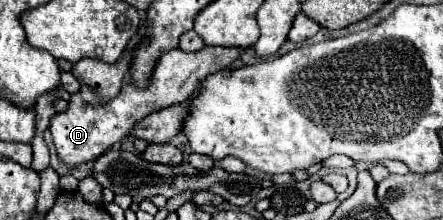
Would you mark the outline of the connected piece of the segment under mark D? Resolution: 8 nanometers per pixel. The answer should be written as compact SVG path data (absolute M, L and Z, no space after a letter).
M205 46L199 52L183 52L181 48L173 48L163 52L153 68L153 74L145 88L135 86L133 82L125 82L121 92L113 100L103 100L91 88L83 86L79 94L73 94L69 100L69 110L65 114L55 114L51 118L51 136L57 150L57 156L63 164L75 168L87 162L95 162L103 152L107 152L113 144L121 142L129 134L133 134L135 124L147 118L149 114L185 102L195 90L199 90L203 78L225 70L233 60L237 60L243 50L235 48L211 48Z

